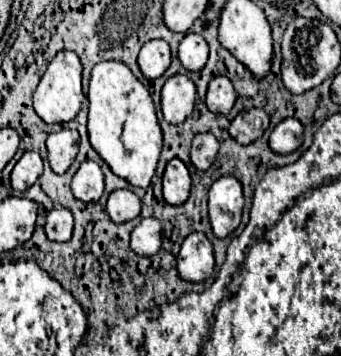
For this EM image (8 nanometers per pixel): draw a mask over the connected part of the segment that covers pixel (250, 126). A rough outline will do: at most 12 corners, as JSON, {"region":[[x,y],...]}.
{"region":[[264,108],[242,110],[230,124],[238,144],[252,144],[270,124]]}

